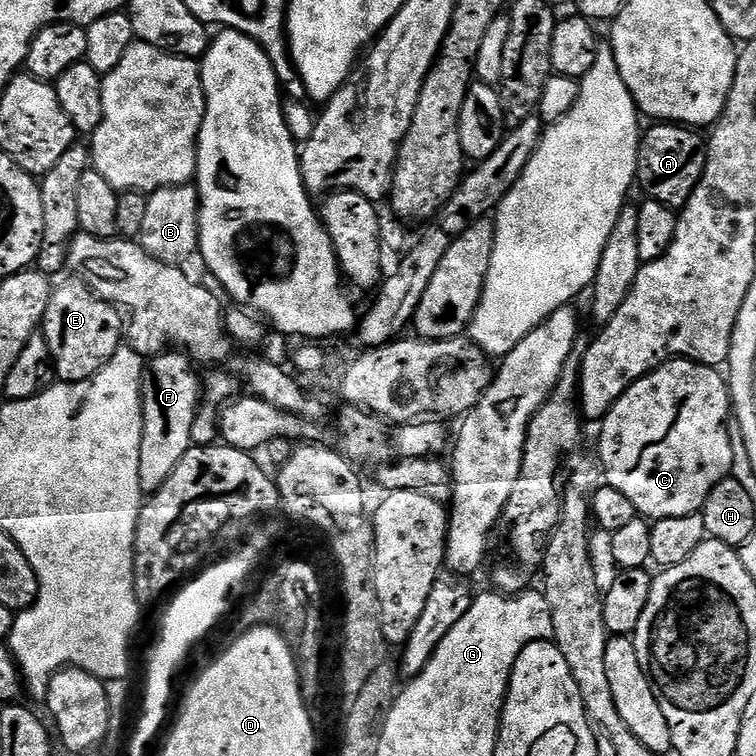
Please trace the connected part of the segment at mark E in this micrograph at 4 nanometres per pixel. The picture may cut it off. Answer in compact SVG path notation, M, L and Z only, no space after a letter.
M83 279L80 280L64 280L53 287L42 325L55 375L64 382L89 380L98 374L98 370L102 370L102 366L106 366L106 362L110 362L122 347L122 337L126 332L121 309L100 299Z

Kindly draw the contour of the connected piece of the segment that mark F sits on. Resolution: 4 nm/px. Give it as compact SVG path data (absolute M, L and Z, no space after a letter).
M165 350L151 357L144 382L142 450L138 454L141 493L154 494L163 488L178 470L178 462L194 447L192 431L196 413L202 407L202 380L196 377L195 370L193 361L180 350Z

